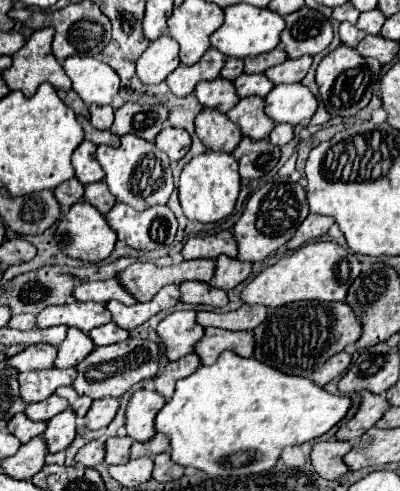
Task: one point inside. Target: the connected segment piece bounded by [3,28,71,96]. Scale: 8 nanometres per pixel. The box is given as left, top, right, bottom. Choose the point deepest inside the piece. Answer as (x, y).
(34, 64)

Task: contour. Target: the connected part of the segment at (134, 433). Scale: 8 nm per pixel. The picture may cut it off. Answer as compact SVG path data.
M137 390L127 402L125 428L135 442L145 442L155 436L155 416L165 406L165 398L155 390Z

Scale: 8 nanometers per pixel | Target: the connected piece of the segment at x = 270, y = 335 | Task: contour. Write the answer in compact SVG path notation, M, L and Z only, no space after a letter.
M315 300L313 302L293 302L287 306L269 310L269 316L265 318L265 322L261 322L253 330L253 338L255 338L255 352L253 352L255 360L259 360L283 374L311 378L313 372L317 370L317 366L321 366L325 360L329 360L337 352L345 350L345 346L355 344L361 338L361 322L355 318L355 314L351 312L351 308L345 302L333 302L333 304L315 302Z

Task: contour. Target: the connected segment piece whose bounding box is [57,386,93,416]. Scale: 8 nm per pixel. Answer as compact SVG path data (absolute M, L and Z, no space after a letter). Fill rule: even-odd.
M65 386L65 388L57 388L57 396L65 398L69 402L69 408L77 414L77 416L85 416L89 406L91 406L91 398L89 396L79 396L71 386Z

